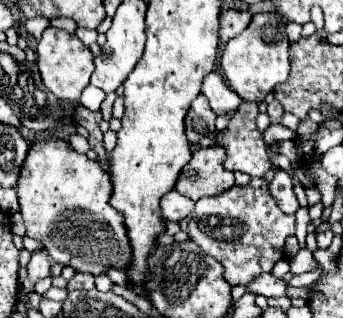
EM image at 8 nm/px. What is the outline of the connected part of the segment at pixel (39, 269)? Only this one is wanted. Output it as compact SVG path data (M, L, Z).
M34 253L28 263L28 277L22 281L20 300L26 300L31 293L34 293L34 285L38 279L50 277L50 259L46 253Z

